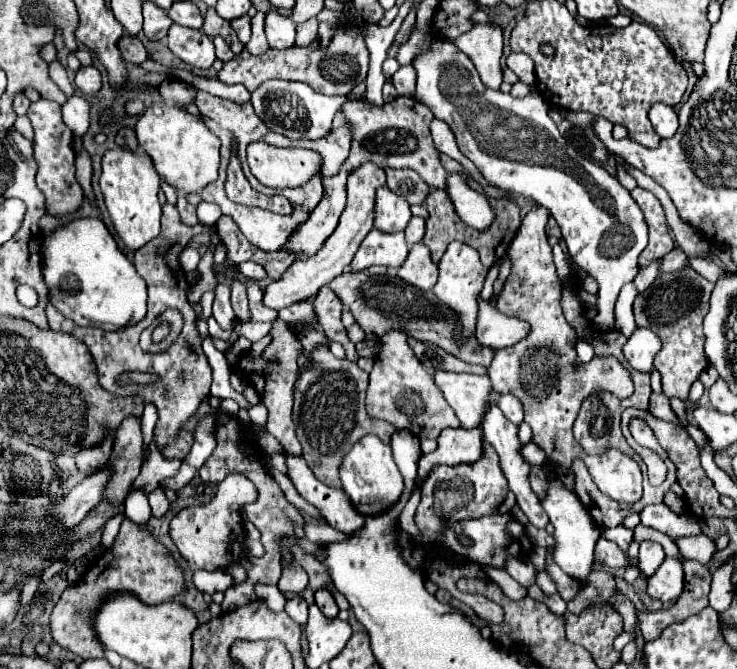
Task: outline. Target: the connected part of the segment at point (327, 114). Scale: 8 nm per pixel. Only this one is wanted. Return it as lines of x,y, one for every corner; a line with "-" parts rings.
264,81
252,93
252,107
268,129
286,135
288,139
320,139
332,129
334,115
350,97
328,97
300,81

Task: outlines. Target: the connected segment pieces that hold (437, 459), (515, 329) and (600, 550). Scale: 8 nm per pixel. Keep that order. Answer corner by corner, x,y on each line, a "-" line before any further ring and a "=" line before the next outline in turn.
444,429
438,437
438,449
422,455
418,463
414,487
420,487
430,469
438,463
460,465
474,463
482,453
482,431
480,429
=
478,297
478,301
480,301
480,317
476,323
476,337
482,345
502,349
528,337
526,321
500,313
492,301
484,301
482,297
=
604,537
598,539
594,555
596,555
596,561
604,563
610,569
626,569
626,567
636,565
636,561
628,557
628,553
624,553
616,543
612,543
612,541
604,539

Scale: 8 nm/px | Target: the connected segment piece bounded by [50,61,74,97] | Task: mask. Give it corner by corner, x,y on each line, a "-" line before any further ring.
54,61
54,63
50,63
50,77
52,77
52,81
70,97
72,93
74,93
74,87
70,85
70,81
68,81
68,75
66,75
66,69
62,67
62,63
60,61

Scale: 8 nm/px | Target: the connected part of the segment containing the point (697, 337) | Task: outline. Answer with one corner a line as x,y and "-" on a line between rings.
692,267
680,269
676,273
662,273
656,277
652,287
640,293
634,301
634,318
638,327
652,329
660,341
662,349
654,359
654,367
662,375
662,389
666,397
688,399
692,383
698,379
702,369
708,367
708,357
704,353
704,331
702,321
708,313
708,299
714,283
700,277

